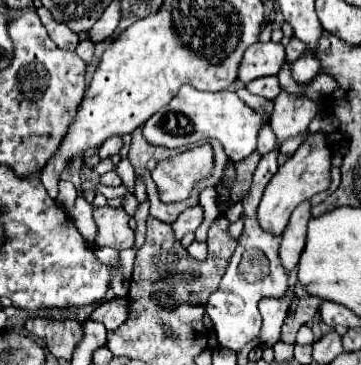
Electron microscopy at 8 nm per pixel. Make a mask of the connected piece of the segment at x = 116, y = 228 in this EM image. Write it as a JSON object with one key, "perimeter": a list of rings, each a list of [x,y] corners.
{"perimeter":[[[122,207],[96,208],[94,220],[98,226],[97,247],[110,247],[118,251],[128,249],[134,242],[134,231],[128,224],[128,216]]]}

